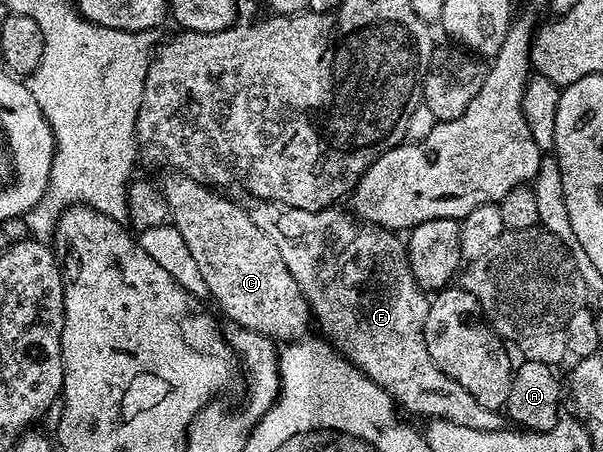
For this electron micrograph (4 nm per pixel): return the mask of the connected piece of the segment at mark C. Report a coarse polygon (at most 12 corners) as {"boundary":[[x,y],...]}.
{"boundary":[[177,172],[170,222],[225,319],[306,338],[309,303],[248,210]]}

